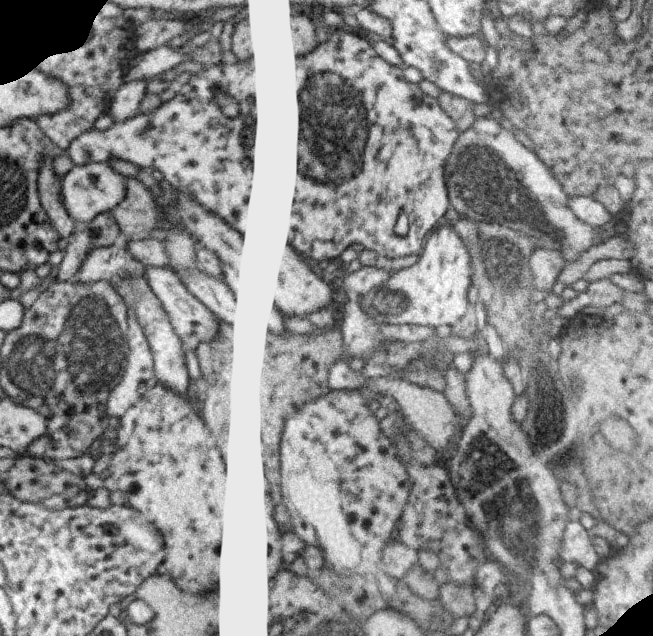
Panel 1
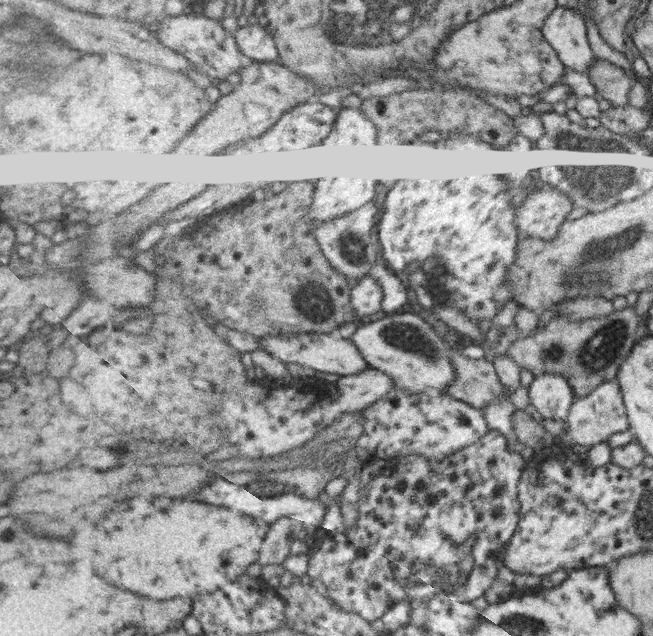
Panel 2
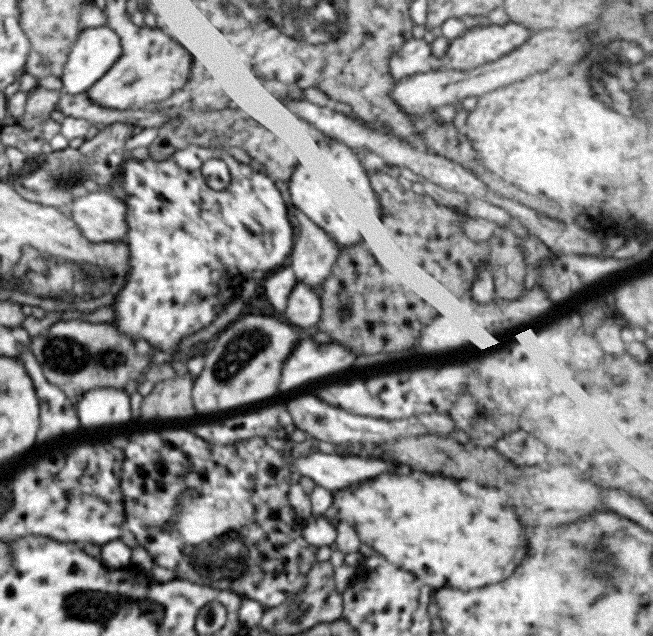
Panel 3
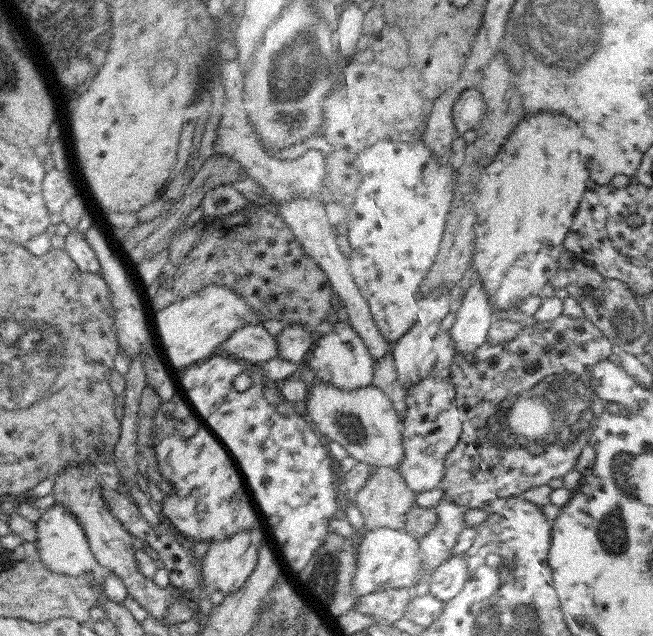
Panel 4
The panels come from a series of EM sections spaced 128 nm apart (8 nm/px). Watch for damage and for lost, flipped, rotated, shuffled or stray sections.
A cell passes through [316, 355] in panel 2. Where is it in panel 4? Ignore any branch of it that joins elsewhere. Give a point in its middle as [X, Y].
[341, 359]

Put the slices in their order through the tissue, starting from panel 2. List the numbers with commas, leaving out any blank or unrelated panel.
2, 3, 4, 1

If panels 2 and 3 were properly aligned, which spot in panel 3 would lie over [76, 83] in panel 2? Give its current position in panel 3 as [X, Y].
[596, 96]

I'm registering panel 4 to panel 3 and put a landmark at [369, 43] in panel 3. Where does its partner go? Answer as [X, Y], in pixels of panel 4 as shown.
[71, 289]

